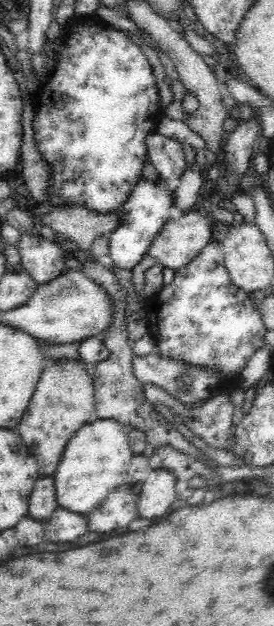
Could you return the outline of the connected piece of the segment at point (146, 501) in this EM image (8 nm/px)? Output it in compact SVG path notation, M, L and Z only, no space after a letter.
M168 470L151 471L138 495L139 516L145 520L165 516L176 499L175 482L174 474Z

